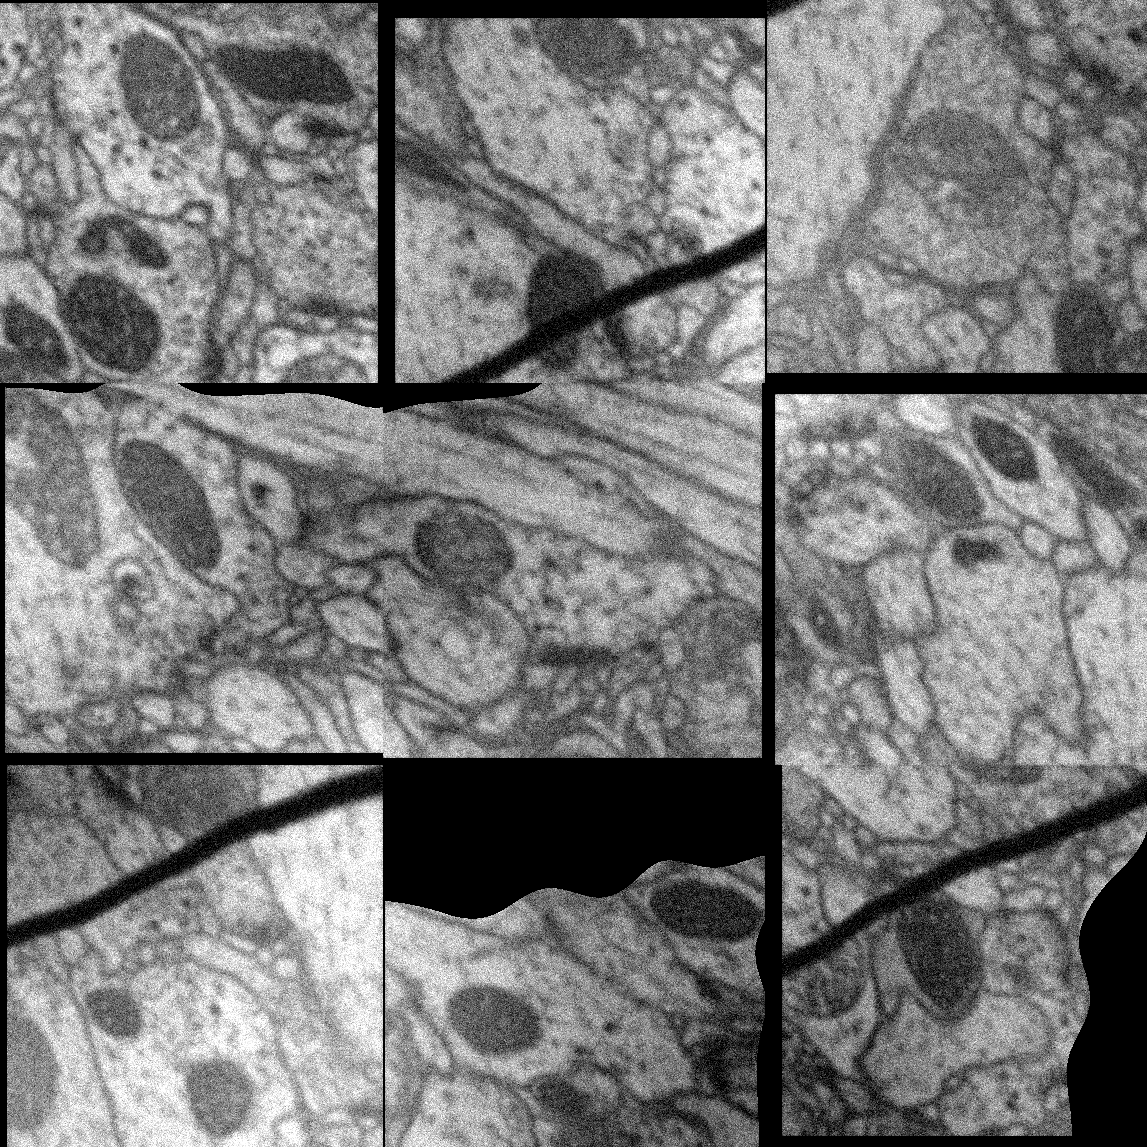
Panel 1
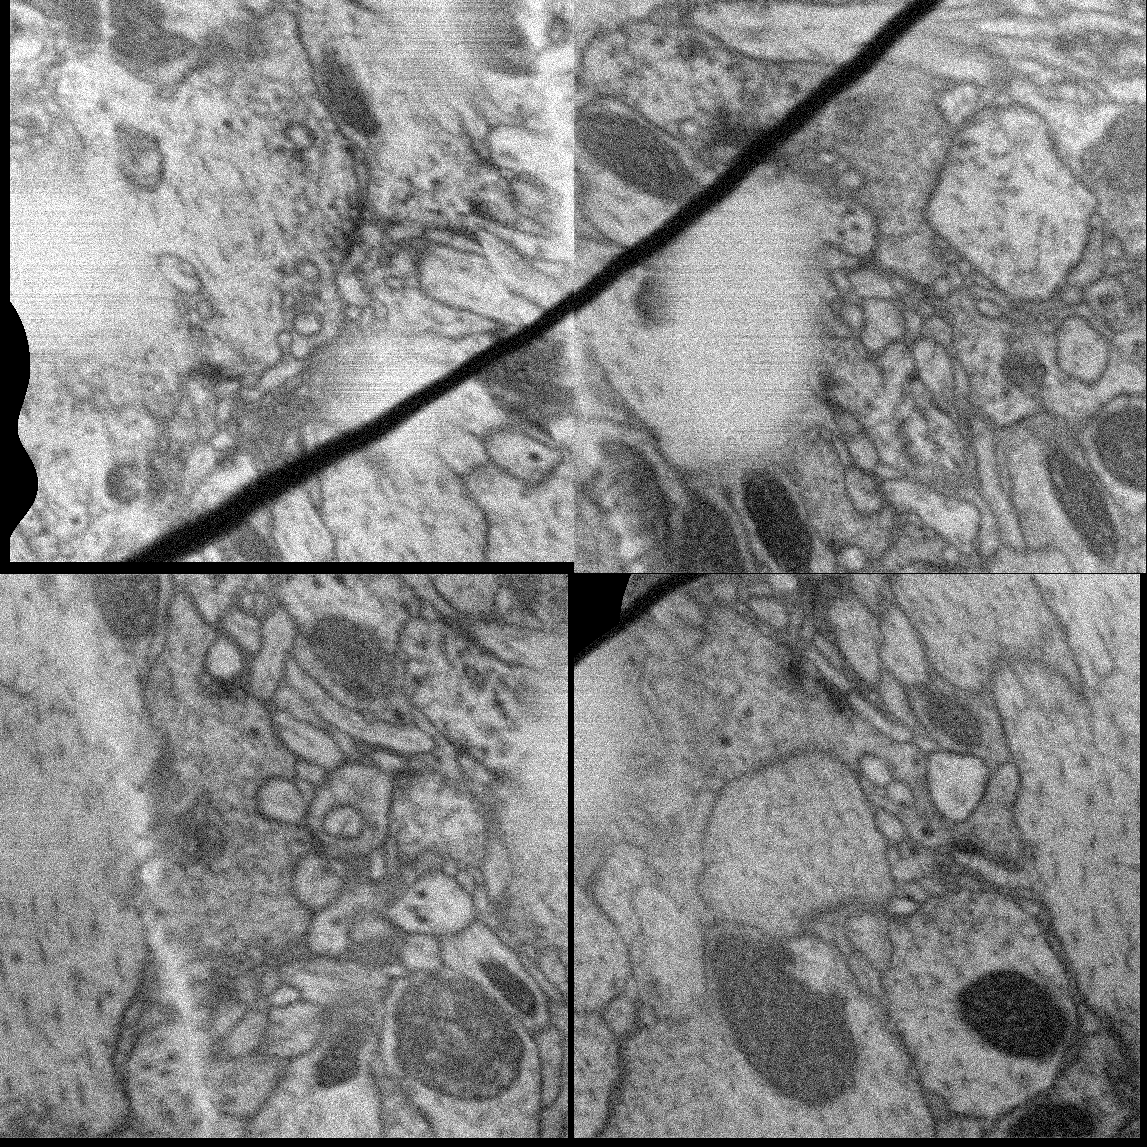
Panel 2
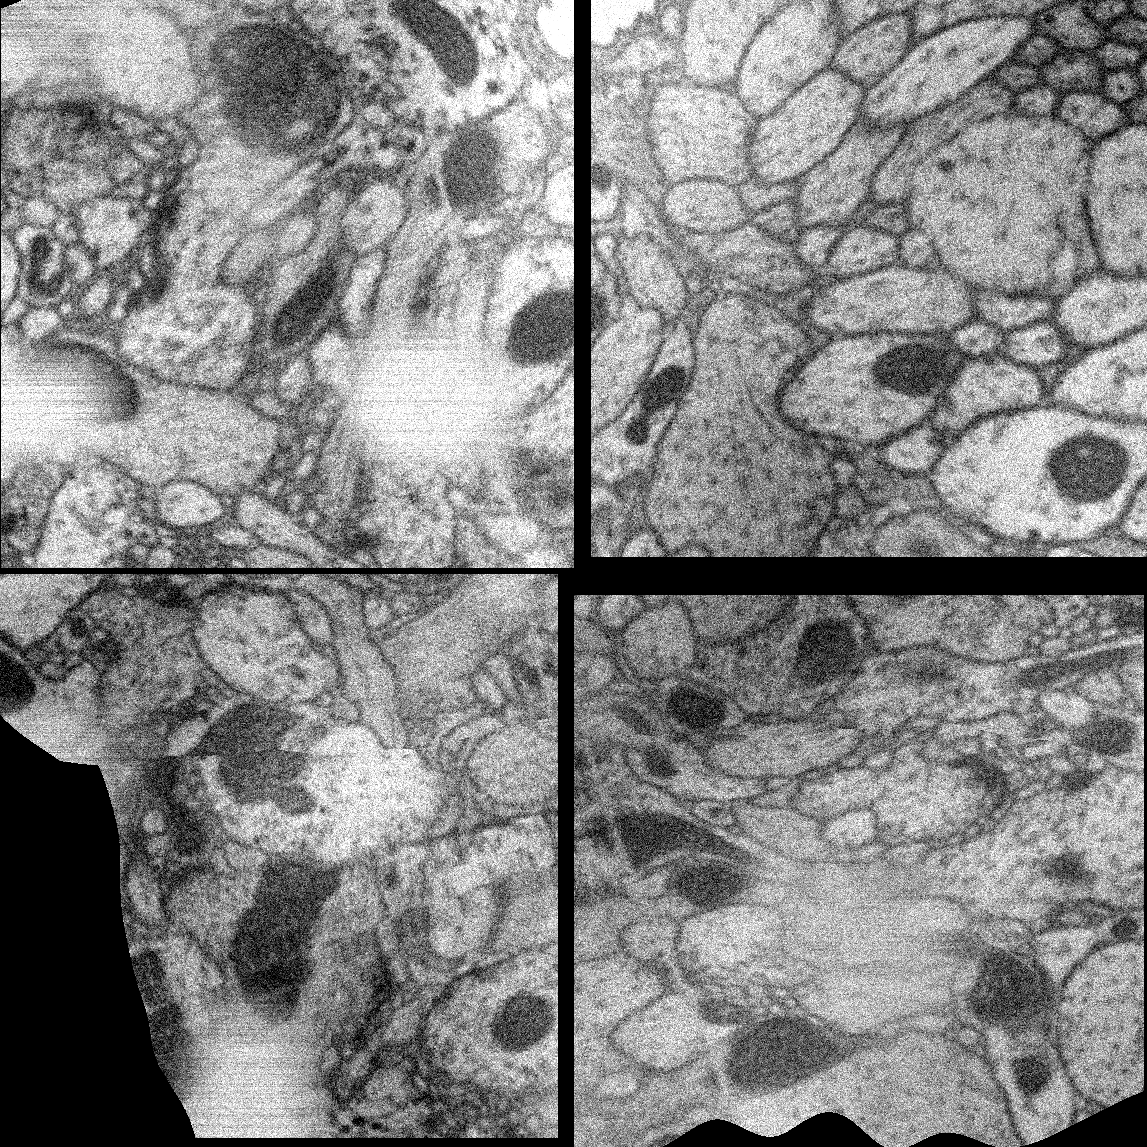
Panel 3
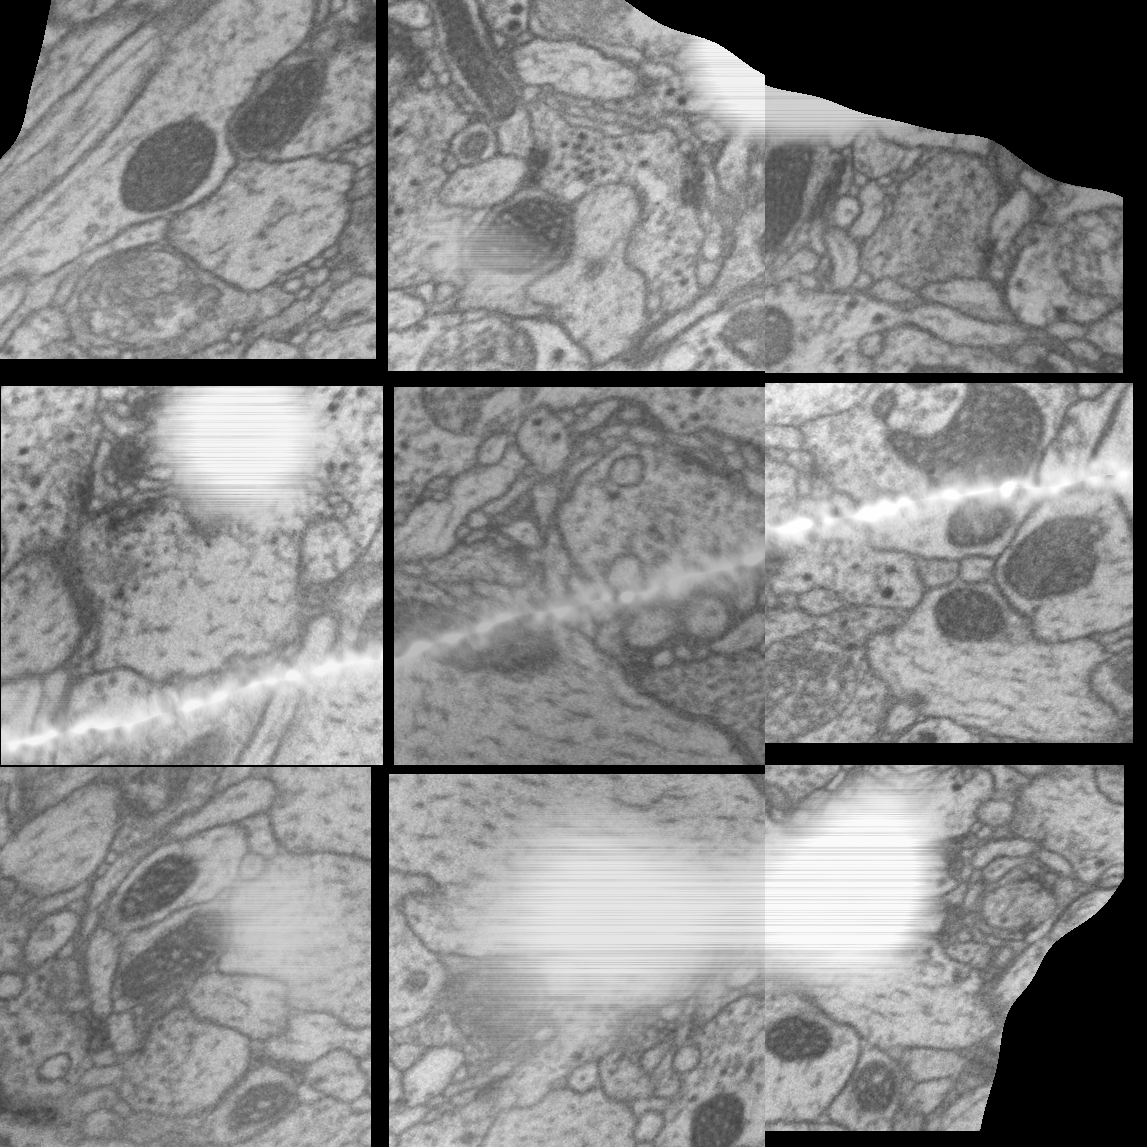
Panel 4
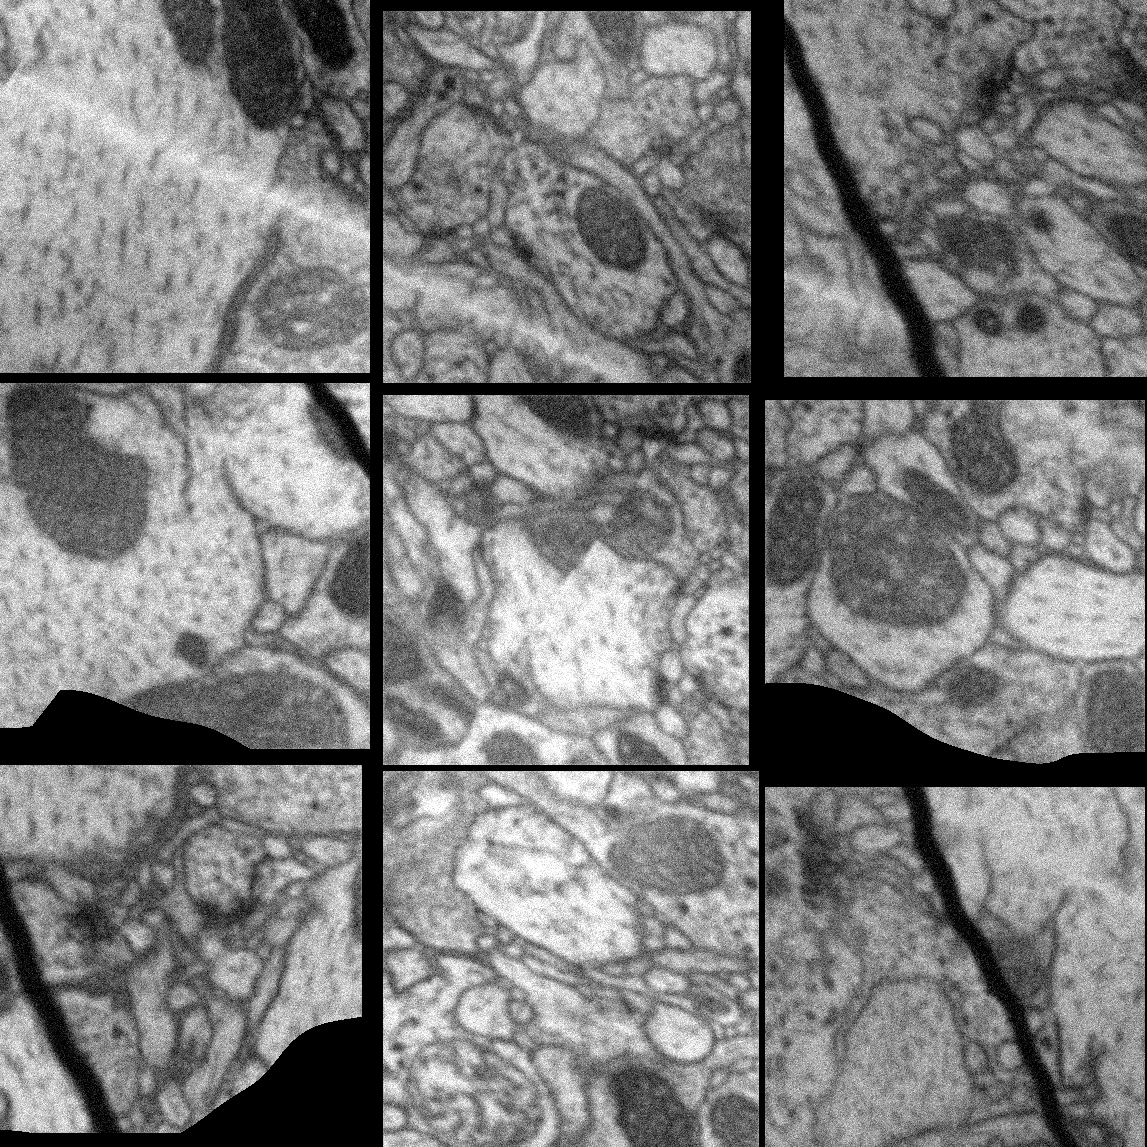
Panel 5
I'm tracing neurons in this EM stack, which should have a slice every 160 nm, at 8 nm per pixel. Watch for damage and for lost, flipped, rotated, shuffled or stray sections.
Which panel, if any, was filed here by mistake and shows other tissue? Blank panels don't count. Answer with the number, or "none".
3

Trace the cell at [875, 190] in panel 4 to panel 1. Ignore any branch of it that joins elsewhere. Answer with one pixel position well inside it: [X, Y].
[280, 170]

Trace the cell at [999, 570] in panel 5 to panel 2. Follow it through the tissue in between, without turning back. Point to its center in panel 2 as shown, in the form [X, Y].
[550, 1040]

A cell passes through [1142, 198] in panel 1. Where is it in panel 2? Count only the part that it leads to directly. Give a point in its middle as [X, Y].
[434, 906]

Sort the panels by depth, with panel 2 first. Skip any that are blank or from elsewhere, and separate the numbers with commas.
2, 5, 1, 4

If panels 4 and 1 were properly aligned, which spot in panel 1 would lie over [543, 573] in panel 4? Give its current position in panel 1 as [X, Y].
[656, 333]

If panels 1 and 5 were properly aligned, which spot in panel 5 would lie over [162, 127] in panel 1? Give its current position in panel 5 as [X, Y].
[616, 260]

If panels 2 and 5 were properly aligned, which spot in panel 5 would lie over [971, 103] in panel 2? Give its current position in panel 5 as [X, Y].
[515, 805]

